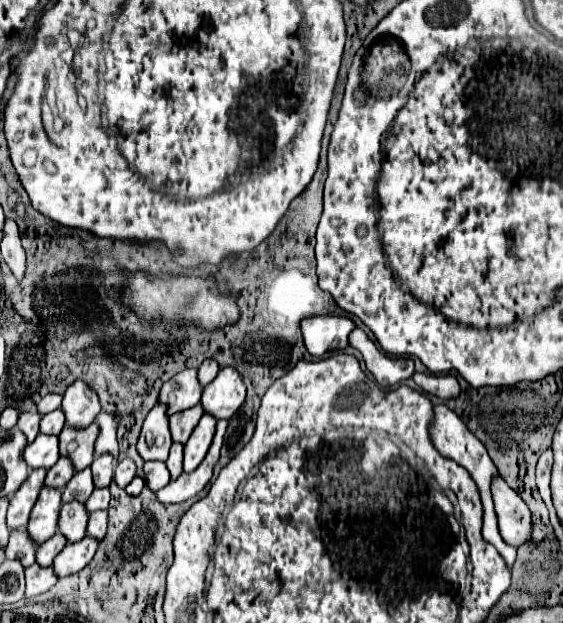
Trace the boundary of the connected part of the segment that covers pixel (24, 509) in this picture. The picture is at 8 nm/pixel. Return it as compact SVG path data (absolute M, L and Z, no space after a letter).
M32 469L28 479L22 483L22 487L14 493L14 497L10 497L8 527L12 531L28 525L30 511L40 495L40 489L44 487L44 477L46 477L46 469Z

